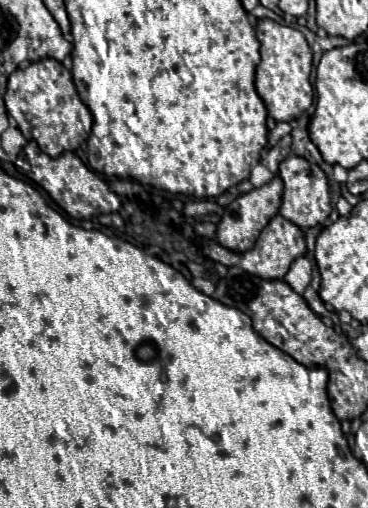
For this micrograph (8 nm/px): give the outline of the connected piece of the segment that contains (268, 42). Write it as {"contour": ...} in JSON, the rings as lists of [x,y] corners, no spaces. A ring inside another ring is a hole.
{"contour":[[[259,20],[257,38],[261,42],[261,62],[257,66],[255,86],[263,98],[267,112],[277,122],[295,120],[313,104],[313,86],[311,86],[311,66],[313,54],[305,36],[291,26],[281,26],[275,20]]]}

